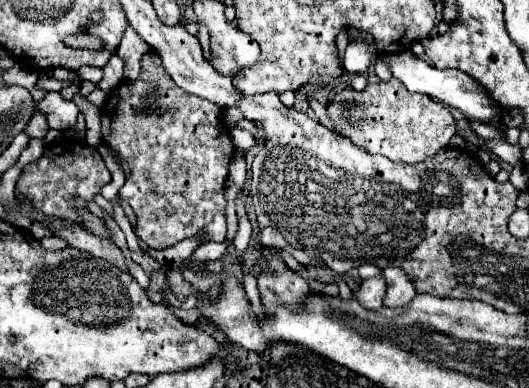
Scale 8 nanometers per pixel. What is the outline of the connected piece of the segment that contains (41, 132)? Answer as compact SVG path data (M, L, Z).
M35 111L33 117L31 117L31 121L29 121L29 125L25 127L25 133L27 133L29 137L43 139L43 137L47 135L47 131L49 131L49 127L47 127L47 117L45 117L45 113Z

